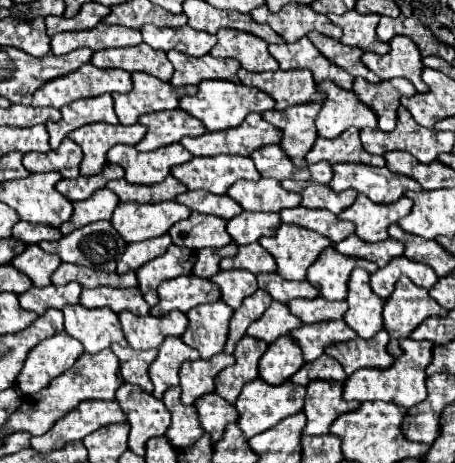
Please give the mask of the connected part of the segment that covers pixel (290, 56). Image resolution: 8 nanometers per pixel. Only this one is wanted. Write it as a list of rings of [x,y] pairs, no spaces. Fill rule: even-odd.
[[[302,37],[296,43],[270,45],[270,55],[280,63],[280,69],[310,69],[314,73],[316,83],[322,79],[332,79],[344,89],[352,89],[354,77],[344,69],[332,65],[312,43],[308,37]]]

